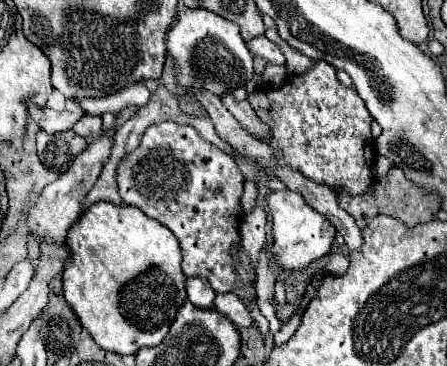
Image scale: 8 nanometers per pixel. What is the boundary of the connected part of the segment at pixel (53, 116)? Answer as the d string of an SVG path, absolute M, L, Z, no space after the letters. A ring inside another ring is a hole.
M67 99L67 105L61 111L55 111L51 107L37 107L29 103L27 113L45 133L51 133L51 135L71 129L71 125L85 115L73 99Z

